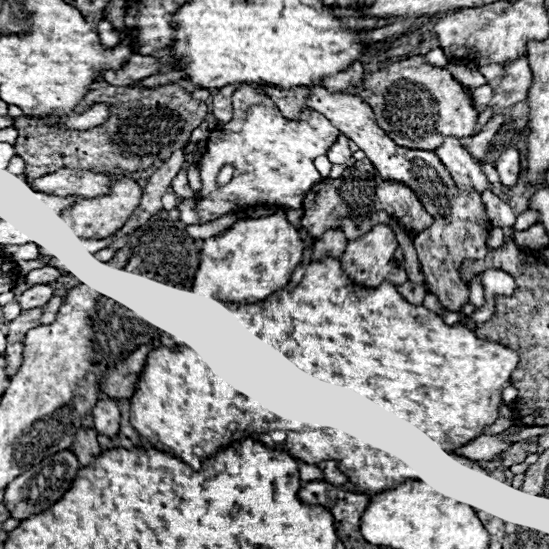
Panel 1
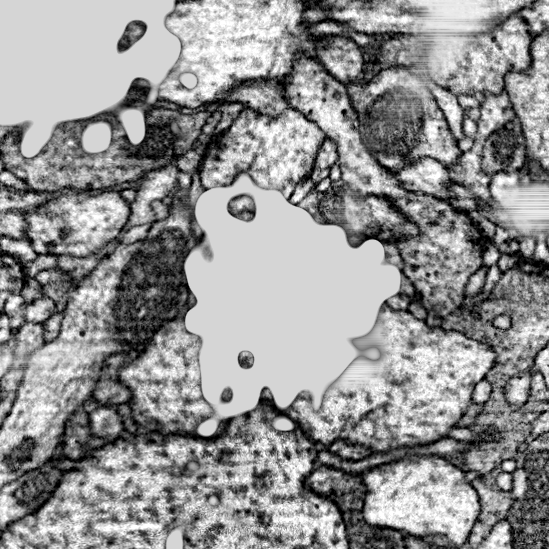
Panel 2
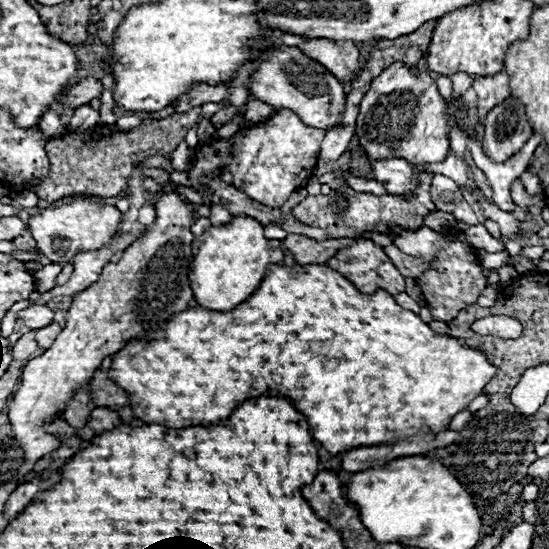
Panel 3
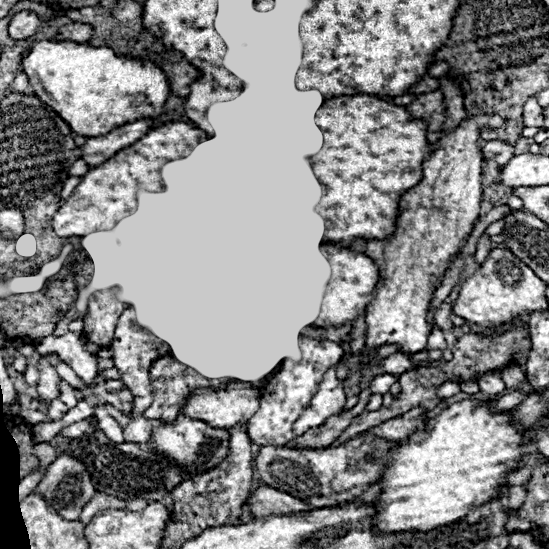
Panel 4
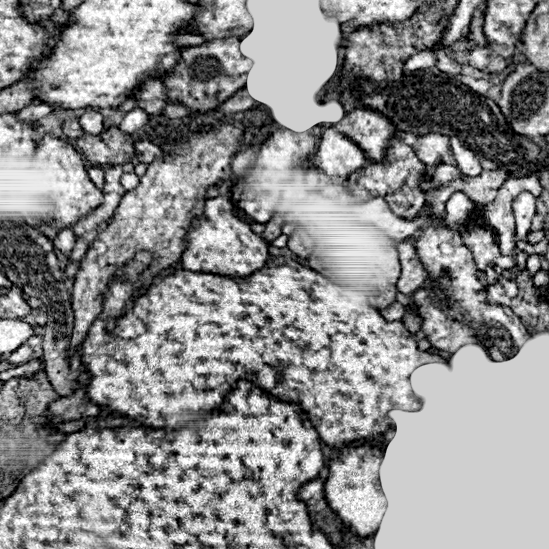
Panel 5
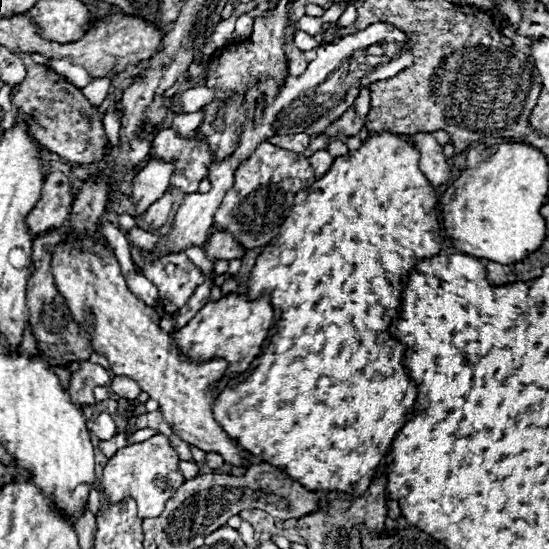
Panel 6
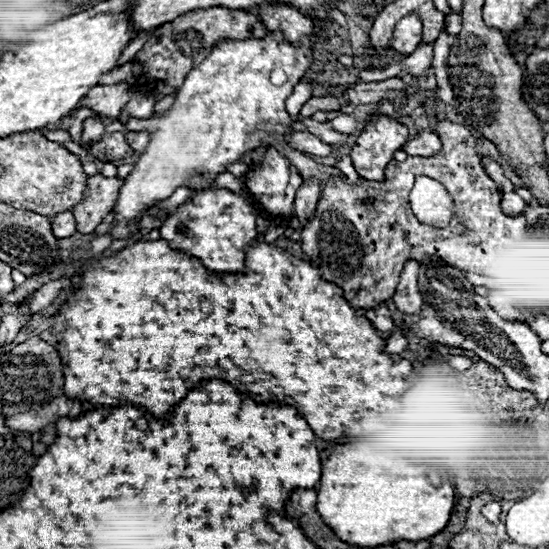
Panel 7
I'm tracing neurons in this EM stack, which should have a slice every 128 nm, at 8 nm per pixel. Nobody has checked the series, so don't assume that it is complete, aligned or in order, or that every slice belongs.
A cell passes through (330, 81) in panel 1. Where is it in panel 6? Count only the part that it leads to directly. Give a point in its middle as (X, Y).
(54, 208)

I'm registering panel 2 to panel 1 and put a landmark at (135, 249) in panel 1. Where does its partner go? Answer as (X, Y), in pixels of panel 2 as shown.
(130, 267)

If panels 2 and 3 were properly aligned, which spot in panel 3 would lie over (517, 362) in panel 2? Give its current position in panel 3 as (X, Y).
(529, 365)

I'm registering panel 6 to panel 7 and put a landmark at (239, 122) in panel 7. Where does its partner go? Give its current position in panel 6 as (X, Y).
(123, 300)

